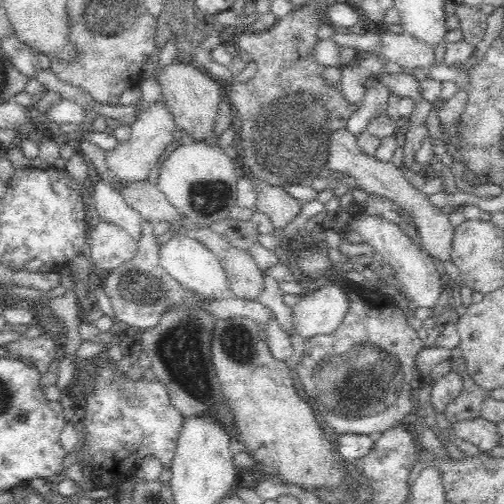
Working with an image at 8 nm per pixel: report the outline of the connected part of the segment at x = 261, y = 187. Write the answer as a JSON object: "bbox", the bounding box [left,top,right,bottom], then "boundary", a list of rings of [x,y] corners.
{"bbox":[250,180,302,230],"boundary":[[[250,180],[258,192],[258,204],[256,210],[266,214],[276,230],[286,228],[298,214],[302,208],[302,202],[292,198],[288,192],[284,192],[284,188],[280,184],[266,184],[260,180]]]}

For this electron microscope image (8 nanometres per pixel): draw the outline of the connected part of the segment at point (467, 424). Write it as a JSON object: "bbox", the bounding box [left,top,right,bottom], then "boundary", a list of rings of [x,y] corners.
{"bbox":[450,416,500,454],"boundary":[[[480,416],[472,418],[472,420],[454,420],[450,424],[450,428],[460,440],[466,440],[466,442],[478,446],[484,454],[500,444],[498,434],[496,434],[496,426]]]}

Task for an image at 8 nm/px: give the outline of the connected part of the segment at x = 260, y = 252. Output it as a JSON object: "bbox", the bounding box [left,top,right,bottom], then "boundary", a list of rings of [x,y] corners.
{"bbox":[248,242,292,330],"boundary":[[[260,242],[254,244],[248,252],[252,254],[258,270],[262,272],[262,280],[264,280],[264,288],[262,288],[262,292],[258,294],[256,300],[258,300],[266,310],[270,310],[270,312],[276,316],[276,320],[278,320],[278,324],[282,326],[282,330],[286,330],[286,328],[290,326],[290,314],[292,314],[292,310],[286,306],[286,300],[284,300],[286,294],[282,292],[280,284],[268,274],[268,270],[274,268],[280,260],[278,260],[278,256],[274,254],[274,250],[264,248]]]}

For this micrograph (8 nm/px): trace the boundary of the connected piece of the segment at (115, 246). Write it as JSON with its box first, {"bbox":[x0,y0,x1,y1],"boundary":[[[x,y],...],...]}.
{"bbox":[86,220,140,274],"boundary":[[[106,220],[90,224],[86,240],[92,252],[90,264],[94,264],[100,274],[112,272],[114,268],[120,268],[122,264],[130,262],[140,244],[120,224]]]}

